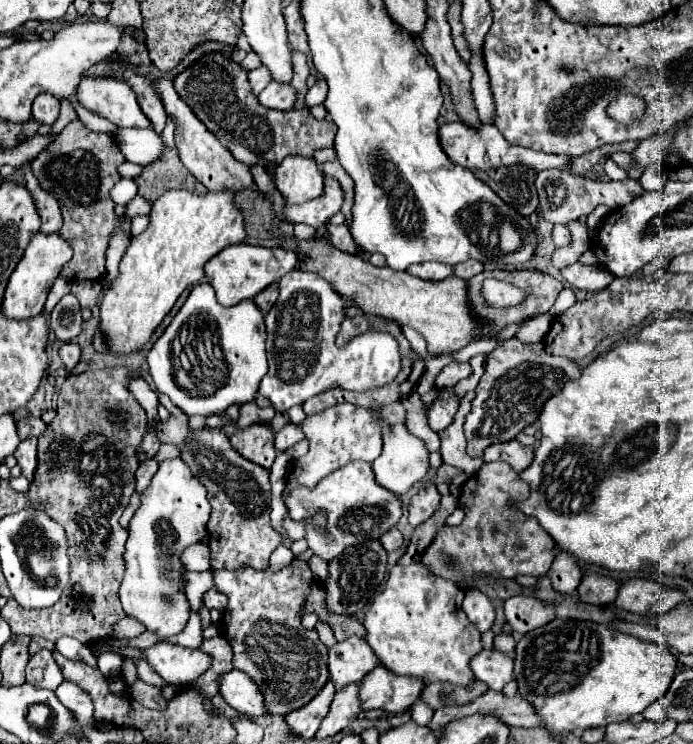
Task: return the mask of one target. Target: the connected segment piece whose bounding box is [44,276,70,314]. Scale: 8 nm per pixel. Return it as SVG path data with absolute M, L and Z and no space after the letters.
M58 276L58 278L56 278L56 282L54 282L54 286L50 288L50 294L48 294L48 300L46 300L44 310L50 314L50 312L52 312L52 308L56 306L56 302L58 302L64 294L68 294L68 292L70 292L70 282L68 282L66 278Z

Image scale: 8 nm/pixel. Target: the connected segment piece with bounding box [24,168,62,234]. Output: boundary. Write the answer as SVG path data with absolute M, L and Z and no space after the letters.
M24 168L24 180L26 180L26 188L30 188L34 202L38 204L38 212L42 218L42 228L40 232L58 232L62 228L62 210L58 200L40 186L40 182L36 180L36 176L30 172L30 168Z

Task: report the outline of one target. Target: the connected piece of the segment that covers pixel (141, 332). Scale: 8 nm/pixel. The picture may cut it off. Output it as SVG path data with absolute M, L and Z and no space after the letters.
M174 188L154 202L150 226L130 240L120 262L120 276L100 302L100 330L106 334L112 354L140 350L172 310L178 296L204 278L204 264L226 246L240 244L246 238L244 216L234 196L234 192L226 190L198 196Z

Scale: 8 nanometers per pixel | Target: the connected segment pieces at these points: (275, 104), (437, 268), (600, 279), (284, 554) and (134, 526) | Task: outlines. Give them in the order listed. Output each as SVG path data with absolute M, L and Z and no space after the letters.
M270 82L268 88L264 88L262 94L258 94L262 106L276 110L292 110L296 98L298 98L296 90L290 84L282 84L282 82Z
M422 262L422 264L412 264L406 272L412 276L418 276L422 280L444 280L452 276L452 266L448 264L438 264L438 262Z
M580 262L572 264L570 268L562 270L562 276L576 288L582 288L586 292L598 292L602 288L606 288L614 276L602 268L602 266L584 266Z
M282 543L271 554L269 559L269 568L273 572L279 571L288 564L290 564L290 562L292 562L293 559L294 555L292 551L286 546L284 546Z
M180 458L164 460L154 474L150 486L146 492L142 492L142 504L132 516L128 524L128 540L126 540L126 552L124 552L124 580L120 586L120 602L124 606L126 616L136 618L146 626L146 630L158 634L160 638L170 638L184 630L188 616L190 616L190 604L184 592L184 564L180 560L180 554L192 546L208 538L208 524L210 518L210 504L206 500L206 488L192 476L190 468Z

